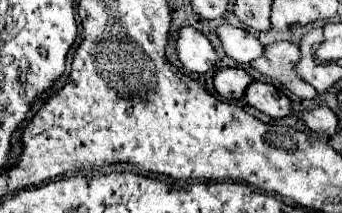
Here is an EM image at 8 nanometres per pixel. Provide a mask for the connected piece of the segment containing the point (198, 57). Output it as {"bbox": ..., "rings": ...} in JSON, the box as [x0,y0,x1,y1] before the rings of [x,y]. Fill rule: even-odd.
{"bbox":[176,26,218,74],"rings":[[[184,26],[180,30],[176,52],[178,52],[178,58],[184,64],[184,68],[190,72],[196,72],[196,74],[214,70],[214,66],[218,62],[216,50],[210,44],[210,40],[192,26]]]}

